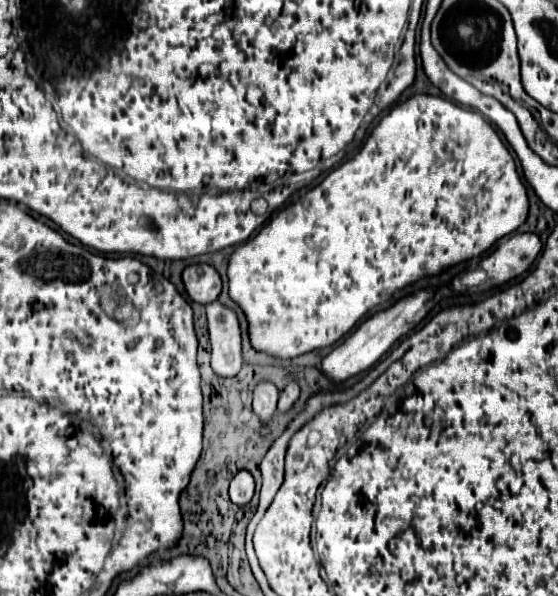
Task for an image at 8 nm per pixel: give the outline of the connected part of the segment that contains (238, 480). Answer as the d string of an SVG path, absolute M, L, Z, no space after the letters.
M242 469L230 483L230 499L238 507L244 507L250 503L252 495L254 495L254 479L246 469Z

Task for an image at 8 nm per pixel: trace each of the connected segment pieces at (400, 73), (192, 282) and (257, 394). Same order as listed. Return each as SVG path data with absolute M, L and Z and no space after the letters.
M408 29L406 31L406 41L402 41L400 61L394 69L394 77L388 81L388 87L380 95L380 101L394 101L396 103L400 93L406 87L412 85L414 71L416 71L416 63L414 63L414 29Z
M206 263L188 265L182 271L182 283L186 287L188 297L196 303L202 303L202 305L216 301L220 289L222 289L220 275L216 273L214 267L206 265Z
M262 381L260 385L256 385L256 389L254 389L254 413L260 417L260 421L264 425L274 417L276 403L278 403L278 389L272 383Z

